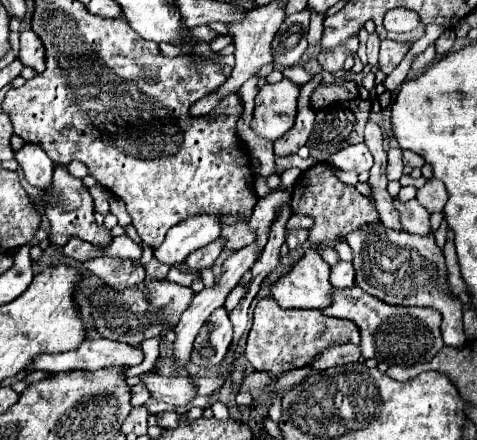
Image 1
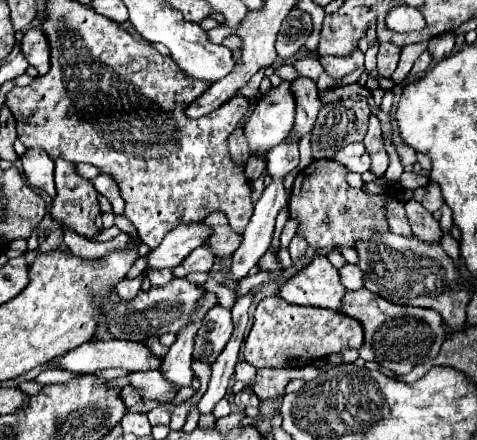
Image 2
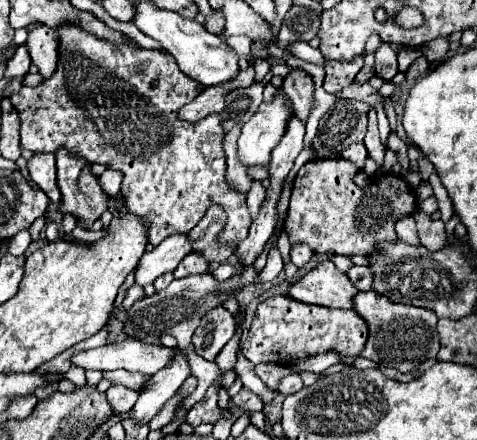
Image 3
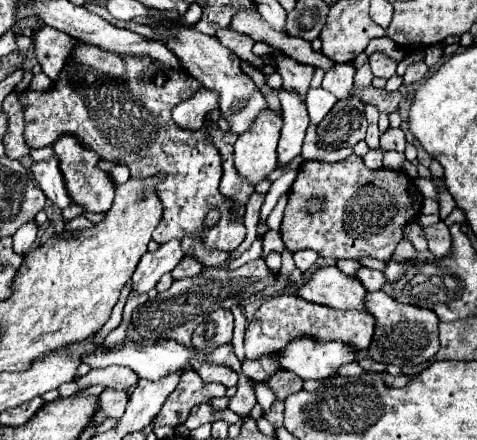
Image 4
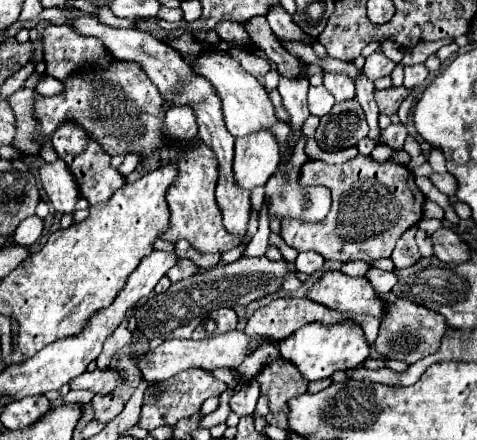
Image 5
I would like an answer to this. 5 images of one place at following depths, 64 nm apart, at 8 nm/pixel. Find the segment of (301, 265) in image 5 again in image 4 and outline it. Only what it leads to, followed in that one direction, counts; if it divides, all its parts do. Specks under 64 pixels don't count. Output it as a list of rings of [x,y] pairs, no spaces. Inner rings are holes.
[[[300,250],[300,252],[294,252],[294,262],[296,262],[296,268],[300,268],[302,272],[308,272],[316,260],[320,256],[316,256],[316,252],[310,252],[310,250]]]

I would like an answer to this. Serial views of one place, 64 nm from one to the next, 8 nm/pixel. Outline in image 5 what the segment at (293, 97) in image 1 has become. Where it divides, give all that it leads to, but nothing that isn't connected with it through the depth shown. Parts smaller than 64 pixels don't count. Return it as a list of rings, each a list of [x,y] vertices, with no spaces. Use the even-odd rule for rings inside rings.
[[[256,132],[236,140],[234,180],[242,190],[264,186],[280,162],[276,138],[270,132]]]

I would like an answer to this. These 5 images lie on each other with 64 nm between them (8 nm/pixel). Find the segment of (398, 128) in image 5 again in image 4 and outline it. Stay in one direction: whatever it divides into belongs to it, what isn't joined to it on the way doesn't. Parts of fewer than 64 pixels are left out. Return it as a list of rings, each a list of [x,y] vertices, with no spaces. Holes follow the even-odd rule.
[[[388,128],[386,132],[380,134],[380,146],[384,150],[396,150],[396,152],[404,152],[406,146],[406,138],[404,132],[400,128]]]

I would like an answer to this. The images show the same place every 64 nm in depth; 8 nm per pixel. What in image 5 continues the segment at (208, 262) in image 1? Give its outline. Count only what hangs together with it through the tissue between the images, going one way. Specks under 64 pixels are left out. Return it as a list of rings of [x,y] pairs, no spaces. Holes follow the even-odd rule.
[[[178,260],[170,270],[168,270],[168,278],[170,278],[170,282],[180,282],[180,280],[184,280],[184,278],[188,278],[188,276],[194,276],[198,270],[196,270],[196,266],[190,262],[190,260]]]

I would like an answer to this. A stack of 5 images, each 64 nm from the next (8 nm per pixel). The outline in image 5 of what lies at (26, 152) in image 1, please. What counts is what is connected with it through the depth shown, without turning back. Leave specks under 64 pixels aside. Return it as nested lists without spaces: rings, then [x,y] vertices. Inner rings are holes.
[[[64,160],[44,164],[40,168],[40,180],[56,212],[74,212],[76,202],[80,200],[80,184],[76,184],[76,178],[72,176],[72,170],[68,168],[68,164],[64,164]]]

